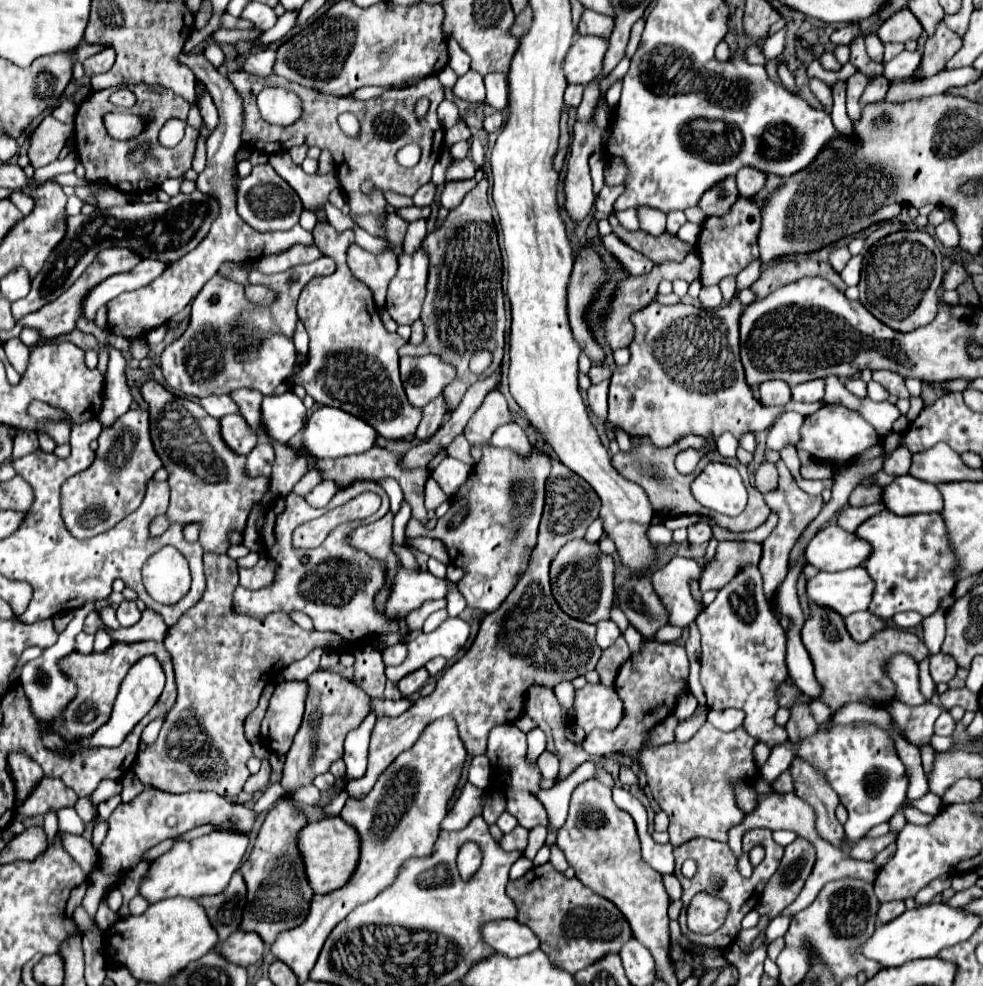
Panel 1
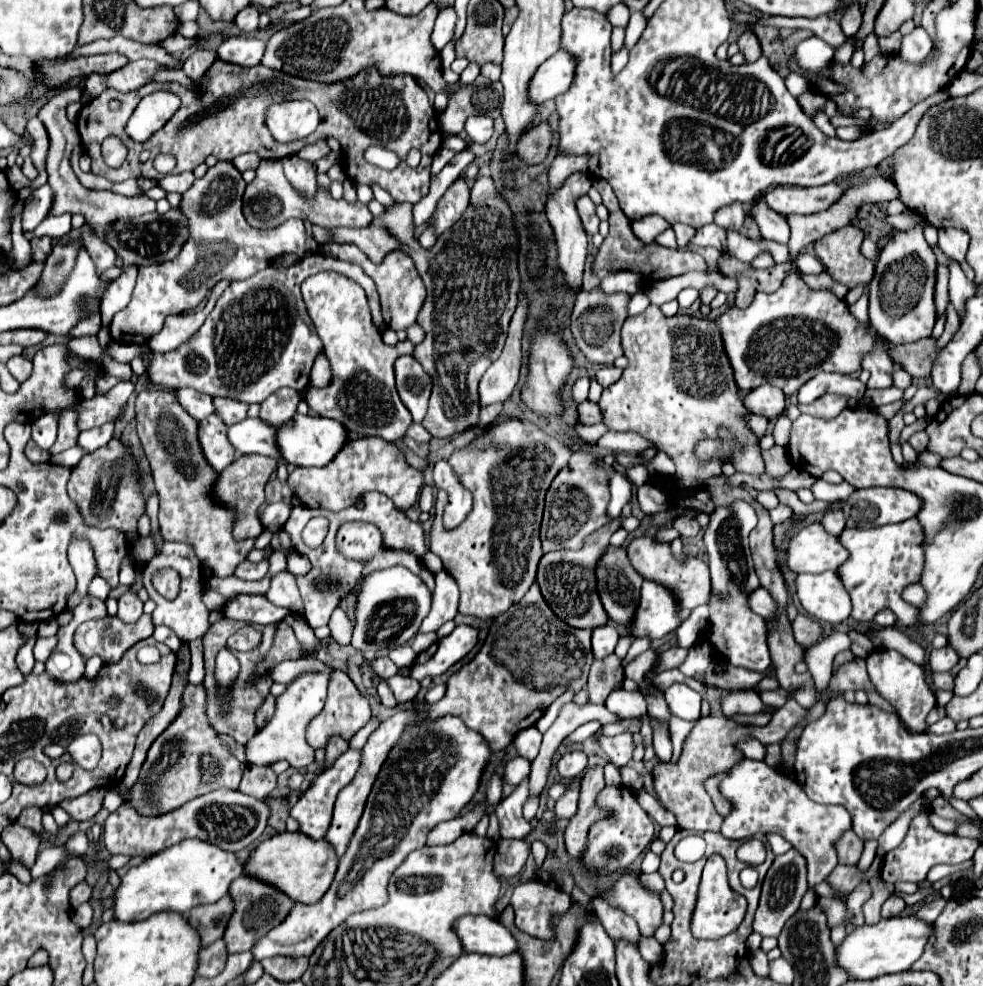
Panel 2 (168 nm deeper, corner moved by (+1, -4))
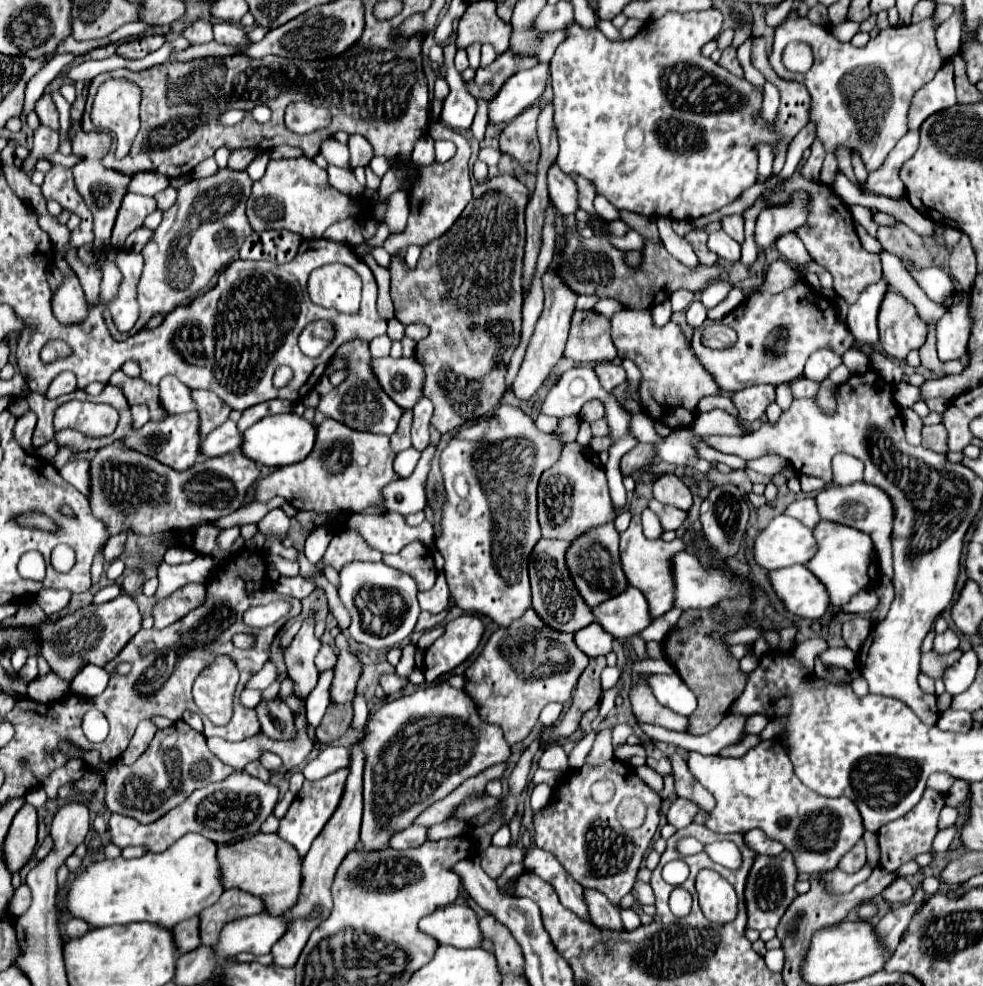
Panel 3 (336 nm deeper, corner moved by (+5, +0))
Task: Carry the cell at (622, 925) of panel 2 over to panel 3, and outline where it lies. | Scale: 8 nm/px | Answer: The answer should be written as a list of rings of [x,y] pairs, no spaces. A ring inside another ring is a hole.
[[[616,757],[600,765],[568,769],[562,775],[550,803],[532,817],[534,841],[540,849],[554,853],[582,887],[602,891],[610,903],[618,905],[620,897],[636,883],[644,853],[658,829],[660,797],[636,775],[636,769],[630,763]],[[630,795],[638,795],[648,805],[648,815],[640,829],[624,829],[616,821],[618,803]]]

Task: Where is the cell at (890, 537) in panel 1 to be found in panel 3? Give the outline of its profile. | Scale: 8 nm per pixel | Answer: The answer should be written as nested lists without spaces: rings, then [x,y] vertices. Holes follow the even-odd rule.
[[[820,519],[812,533],[818,543],[818,551],[810,559],[810,563],[806,563],[806,567],[824,583],[834,607],[842,607],[842,603],[848,603],[850,597],[856,595],[860,589],[866,589],[868,585],[874,585],[878,581],[876,551],[872,539],[866,533],[826,519]]]

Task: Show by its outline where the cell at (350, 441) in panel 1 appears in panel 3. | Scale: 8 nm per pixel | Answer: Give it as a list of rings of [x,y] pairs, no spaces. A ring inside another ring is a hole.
[[[296,413],[268,415],[268,417],[260,419],[258,423],[254,423],[252,427],[248,427],[242,433],[242,447],[240,447],[240,451],[248,459],[256,461],[258,465],[282,467],[282,465],[290,465],[290,463],[302,461],[312,451],[314,439],[316,439],[316,427],[312,423],[308,423],[304,417],[300,417]]]

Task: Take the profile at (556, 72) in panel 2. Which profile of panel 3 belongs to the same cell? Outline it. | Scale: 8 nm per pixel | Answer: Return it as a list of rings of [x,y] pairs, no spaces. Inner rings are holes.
[[[540,63],[538,67],[518,71],[512,75],[502,89],[488,103],[488,115],[492,123],[508,123],[534,103],[538,103],[540,95],[546,89],[548,65]]]

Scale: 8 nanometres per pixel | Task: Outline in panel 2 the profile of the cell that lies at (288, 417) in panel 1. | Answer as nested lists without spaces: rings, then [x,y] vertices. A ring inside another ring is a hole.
[[[260,417],[244,419],[242,423],[236,423],[228,429],[228,439],[236,447],[238,455],[246,453],[260,453],[266,457],[280,459],[280,449],[276,443],[278,427],[270,423],[262,423]]]

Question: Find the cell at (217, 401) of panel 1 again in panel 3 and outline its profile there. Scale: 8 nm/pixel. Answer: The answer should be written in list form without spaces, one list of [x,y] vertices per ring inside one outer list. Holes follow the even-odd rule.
[[[166,377],[160,381],[160,405],[168,415],[178,415],[194,411],[194,401],[190,399],[190,389],[186,389],[178,379]]]

